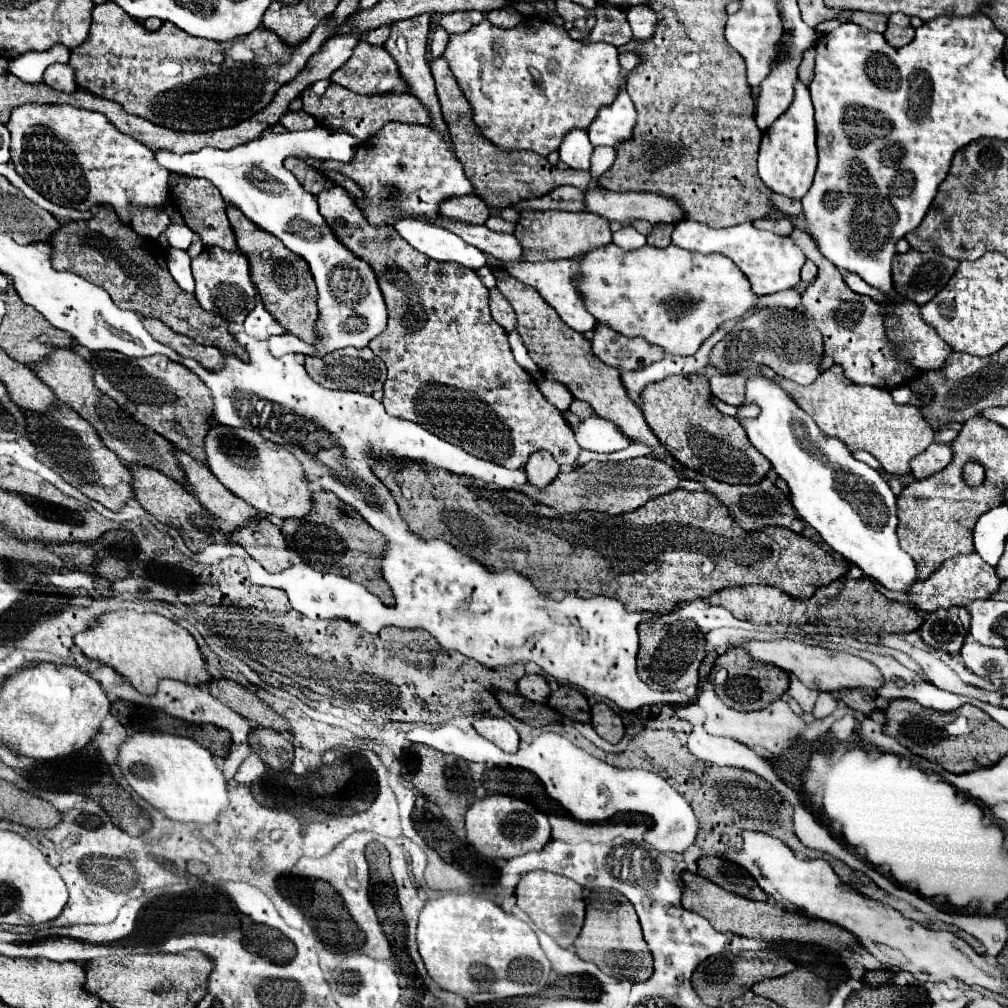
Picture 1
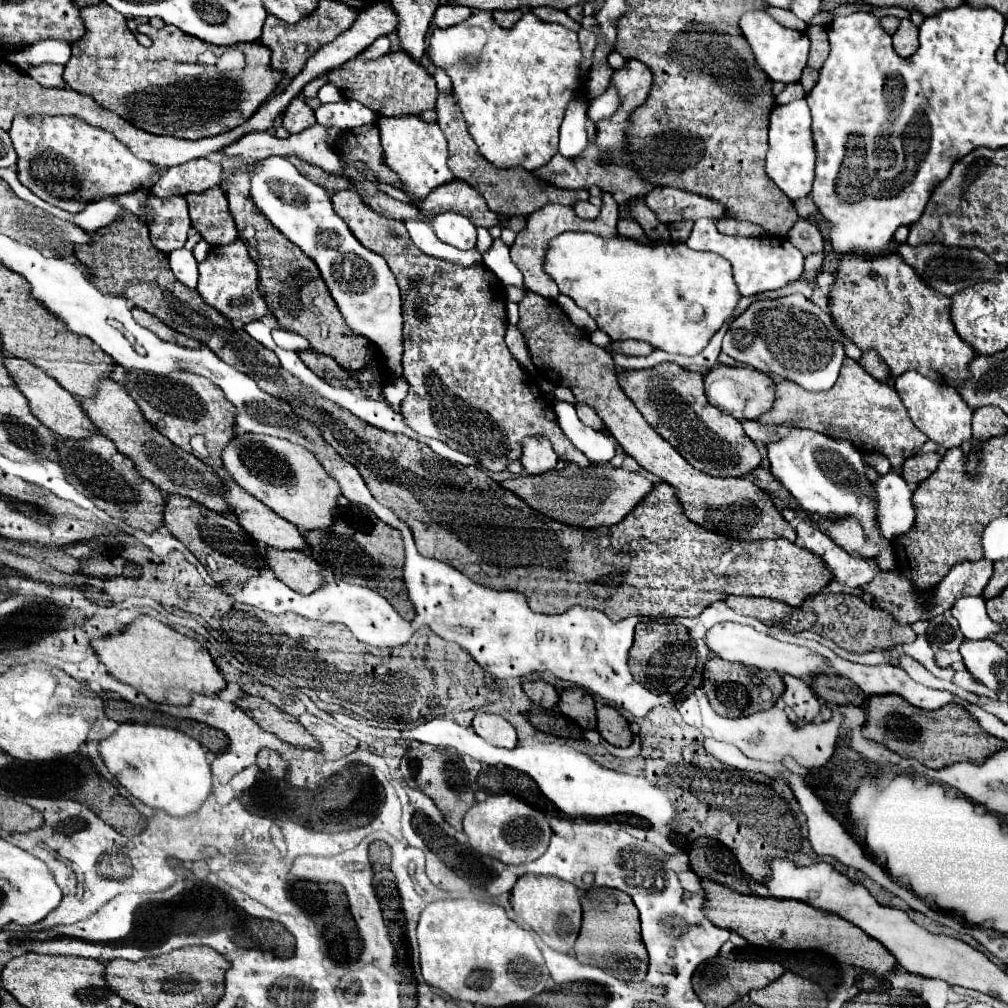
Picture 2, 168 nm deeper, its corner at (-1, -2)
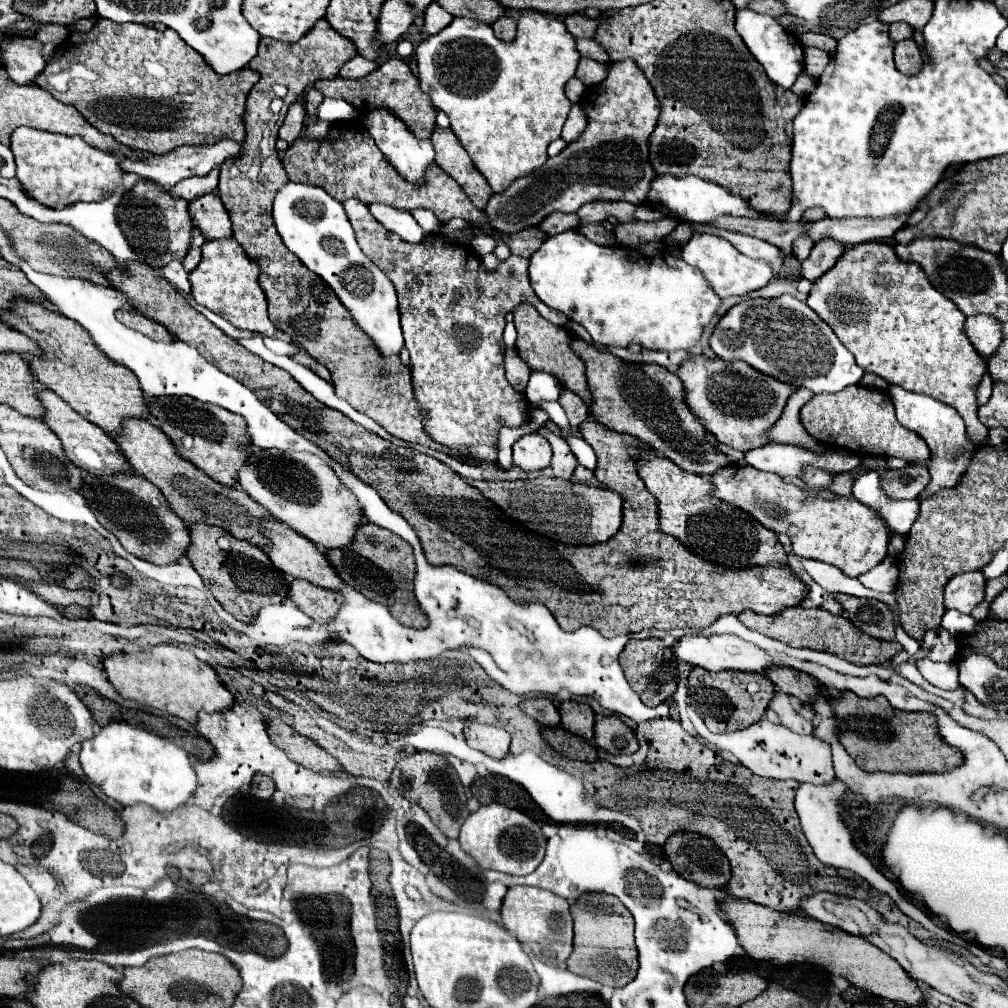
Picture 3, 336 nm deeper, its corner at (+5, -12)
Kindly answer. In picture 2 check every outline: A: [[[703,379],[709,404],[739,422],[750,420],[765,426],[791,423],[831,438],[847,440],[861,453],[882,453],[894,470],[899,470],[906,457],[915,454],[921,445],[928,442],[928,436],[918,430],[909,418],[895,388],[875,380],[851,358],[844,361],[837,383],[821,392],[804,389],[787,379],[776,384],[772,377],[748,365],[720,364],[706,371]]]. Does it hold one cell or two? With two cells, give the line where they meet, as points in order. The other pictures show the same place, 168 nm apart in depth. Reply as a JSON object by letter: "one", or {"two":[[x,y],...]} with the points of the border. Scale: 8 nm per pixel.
{"A":{"two":[[776,384],[772,407],[756,421]]}}

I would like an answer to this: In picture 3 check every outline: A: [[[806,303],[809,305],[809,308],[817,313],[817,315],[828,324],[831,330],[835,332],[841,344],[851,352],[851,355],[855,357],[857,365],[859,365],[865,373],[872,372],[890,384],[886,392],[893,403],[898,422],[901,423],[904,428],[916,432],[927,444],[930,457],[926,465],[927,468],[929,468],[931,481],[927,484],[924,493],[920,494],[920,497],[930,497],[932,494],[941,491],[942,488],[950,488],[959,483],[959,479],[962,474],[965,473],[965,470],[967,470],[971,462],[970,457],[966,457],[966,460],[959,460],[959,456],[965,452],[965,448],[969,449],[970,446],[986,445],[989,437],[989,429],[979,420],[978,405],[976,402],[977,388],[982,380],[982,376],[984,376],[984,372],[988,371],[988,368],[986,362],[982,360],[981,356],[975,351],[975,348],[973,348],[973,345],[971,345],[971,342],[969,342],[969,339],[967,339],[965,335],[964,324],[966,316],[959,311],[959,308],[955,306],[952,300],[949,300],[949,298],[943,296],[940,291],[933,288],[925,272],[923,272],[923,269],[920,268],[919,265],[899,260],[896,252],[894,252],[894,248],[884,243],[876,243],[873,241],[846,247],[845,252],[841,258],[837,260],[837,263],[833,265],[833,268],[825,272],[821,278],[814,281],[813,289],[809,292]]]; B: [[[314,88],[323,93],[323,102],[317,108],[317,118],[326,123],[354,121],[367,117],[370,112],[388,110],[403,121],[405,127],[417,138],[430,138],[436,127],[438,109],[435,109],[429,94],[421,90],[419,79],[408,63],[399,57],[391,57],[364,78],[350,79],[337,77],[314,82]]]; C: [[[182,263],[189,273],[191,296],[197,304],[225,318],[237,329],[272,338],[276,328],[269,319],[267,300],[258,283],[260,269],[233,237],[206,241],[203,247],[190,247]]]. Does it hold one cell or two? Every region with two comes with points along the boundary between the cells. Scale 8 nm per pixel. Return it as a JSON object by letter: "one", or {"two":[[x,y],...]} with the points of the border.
{"A":{"two":[[890,385],[900,385],[911,391],[927,393],[950,404],[963,420],[969,446]]},"B":{"two":[[324,97],[340,97],[347,100],[359,116]]},"C":{"two":[[202,247],[200,262],[190,273]]}}

